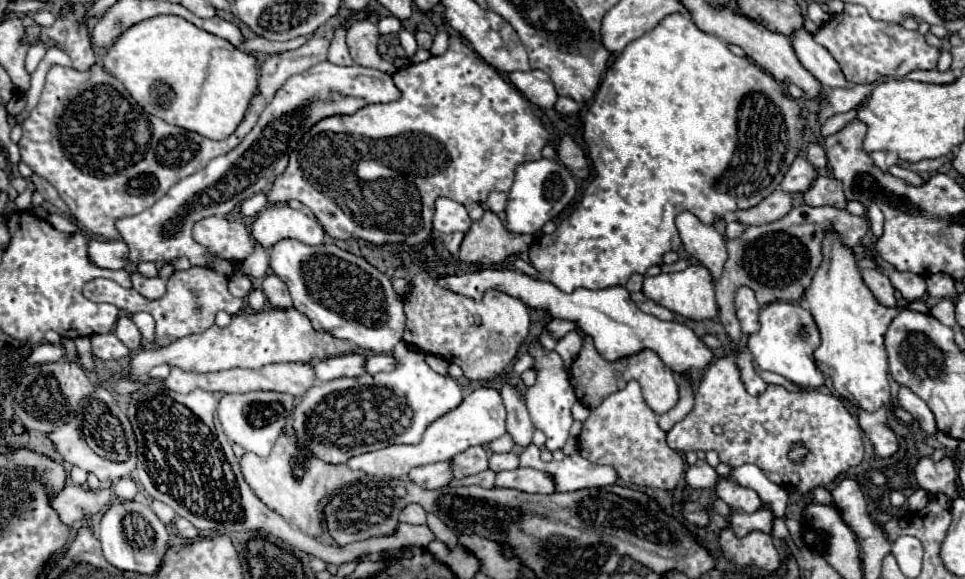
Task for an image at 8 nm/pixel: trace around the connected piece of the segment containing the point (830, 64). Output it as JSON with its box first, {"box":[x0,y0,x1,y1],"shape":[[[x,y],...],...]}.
{"box":[790,28,848,88],"shape":[[[804,28],[796,30],[796,34],[792,34],[790,40],[792,40],[792,46],[802,66],[808,72],[812,72],[814,78],[822,82],[822,86],[848,88],[848,80],[844,78],[838,62],[832,58],[832,54],[828,54],[828,50],[824,50],[824,46],[814,42],[808,30]]]}

